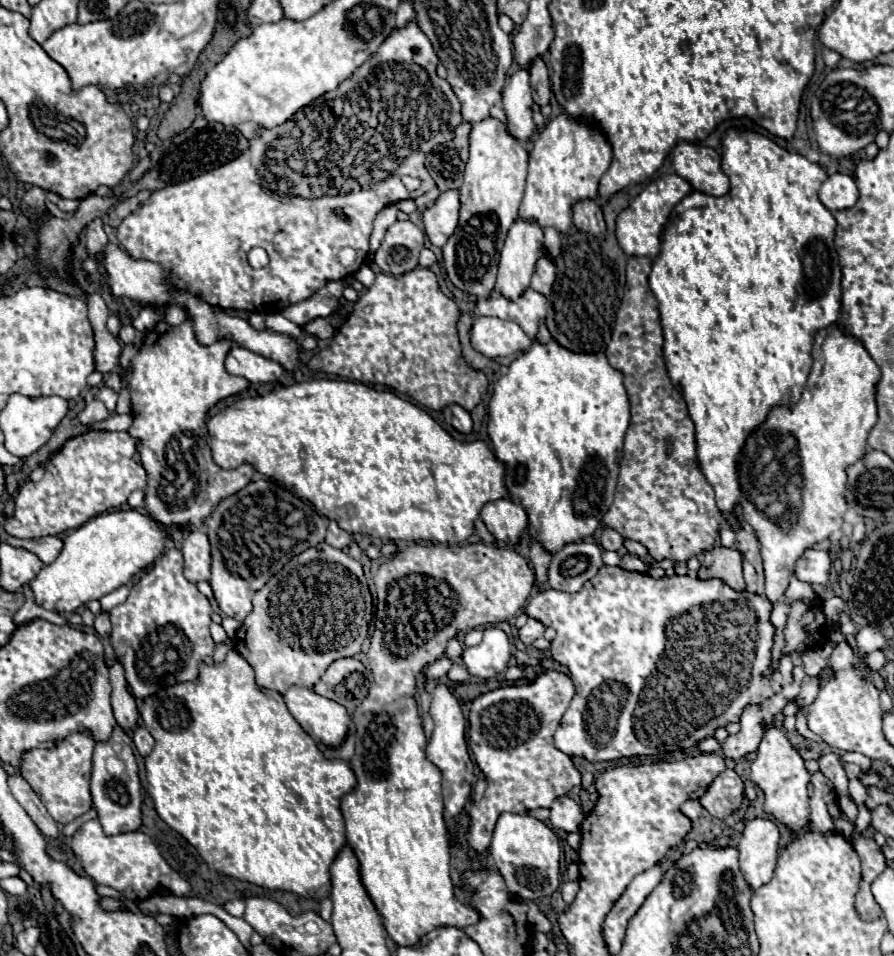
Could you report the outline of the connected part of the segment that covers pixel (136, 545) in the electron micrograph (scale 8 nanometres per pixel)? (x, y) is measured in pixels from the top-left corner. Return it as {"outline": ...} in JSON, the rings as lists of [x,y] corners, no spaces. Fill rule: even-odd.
{"outline":[[[134,509],[104,513],[90,519],[76,531],[70,531],[64,537],[60,555],[50,565],[44,565],[36,573],[36,579],[28,581],[36,605],[56,613],[74,613],[88,601],[102,599],[150,565],[162,553],[164,539],[170,533],[170,529]]]}

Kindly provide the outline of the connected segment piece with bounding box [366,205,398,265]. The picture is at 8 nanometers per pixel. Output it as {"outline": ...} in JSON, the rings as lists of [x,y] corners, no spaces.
{"outline":[[[390,205],[390,207],[384,207],[384,209],[376,215],[376,219],[374,219],[374,231],[372,231],[372,237],[370,237],[370,253],[368,253],[368,257],[366,257],[366,263],[368,263],[368,265],[370,265],[370,259],[374,257],[376,249],[380,247],[380,241],[384,239],[388,227],[390,227],[392,223],[396,223],[396,213],[398,213],[396,205]]]}

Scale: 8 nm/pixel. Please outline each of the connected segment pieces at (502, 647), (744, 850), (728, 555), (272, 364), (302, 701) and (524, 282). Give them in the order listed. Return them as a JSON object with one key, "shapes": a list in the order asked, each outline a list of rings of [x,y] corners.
{"shapes":[[[[490,627],[484,631],[480,645],[464,649],[462,663],[472,677],[488,681],[506,671],[510,657],[512,653],[506,633],[502,629]]],[[[752,819],[746,823],[738,843],[740,869],[752,889],[762,887],[772,879],[778,863],[780,827],[772,819]]],[[[714,547],[712,551],[704,553],[702,565],[698,571],[698,579],[720,579],[730,585],[734,591],[744,591],[746,583],[742,577],[742,555],[736,549]]],[[[234,345],[226,357],[226,371],[230,375],[244,377],[250,383],[270,383],[284,373],[284,369],[276,361],[256,355],[238,345]]],[[[290,687],[282,697],[292,717],[316,743],[328,747],[342,743],[348,733],[350,717],[340,703],[304,687]]],[[[516,219],[508,231],[504,249],[500,253],[500,269],[496,291],[506,299],[520,299],[530,287],[532,271],[536,271],[536,259],[544,255],[542,229],[524,219]]]]}

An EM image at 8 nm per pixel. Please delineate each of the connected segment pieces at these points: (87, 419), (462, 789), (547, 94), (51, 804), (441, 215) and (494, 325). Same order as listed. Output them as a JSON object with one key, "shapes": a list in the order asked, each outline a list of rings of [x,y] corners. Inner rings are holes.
{"shapes":[[[[94,399],[94,401],[90,401],[90,403],[86,405],[86,409],[80,413],[78,423],[90,425],[90,423],[94,423],[94,421],[104,421],[104,419],[108,419],[108,417],[110,417],[110,413],[108,413],[106,405],[104,405],[102,401]]],[[[436,685],[434,693],[432,693],[432,705],[430,705],[430,713],[434,719],[434,733],[428,739],[426,745],[426,757],[428,761],[432,761],[440,771],[442,771],[442,793],[444,793],[444,819],[448,823],[448,833],[454,835],[456,833],[456,823],[458,817],[472,793],[472,761],[468,755],[468,745],[466,745],[466,721],[460,709],[458,699],[452,695],[452,691],[446,685]]],[[[536,57],[530,67],[530,85],[532,85],[532,97],[538,105],[546,105],[550,103],[552,91],[550,91],[550,79],[548,79],[548,69],[542,61],[542,57]]],[[[72,733],[54,749],[32,749],[22,757],[20,773],[36,791],[52,819],[60,825],[74,821],[92,807],[90,797],[90,769],[92,769],[92,749],[94,739],[90,733]]],[[[458,191],[442,193],[430,207],[426,207],[422,219],[424,229],[434,247],[442,247],[458,225]]],[[[478,317],[472,327],[472,345],[486,357],[508,357],[532,345],[518,323],[496,317]]]]}

